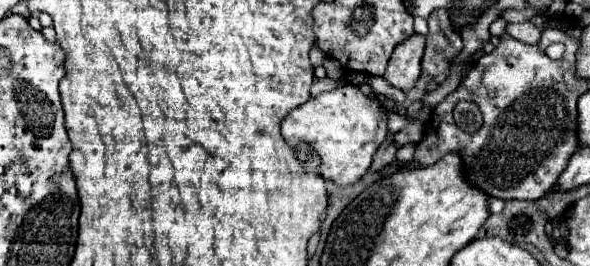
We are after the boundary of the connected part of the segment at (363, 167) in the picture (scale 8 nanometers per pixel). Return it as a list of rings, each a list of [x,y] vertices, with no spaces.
[[[343,85],[333,91],[325,91],[317,97],[311,97],[307,103],[295,107],[281,123],[281,133],[287,141],[291,141],[291,145],[299,147],[299,143],[307,143],[321,155],[319,171],[323,173],[325,179],[335,181],[337,185],[353,185],[369,171],[373,161],[371,157],[387,137],[387,111],[381,107],[381,103],[375,97],[361,93],[359,87]]]

